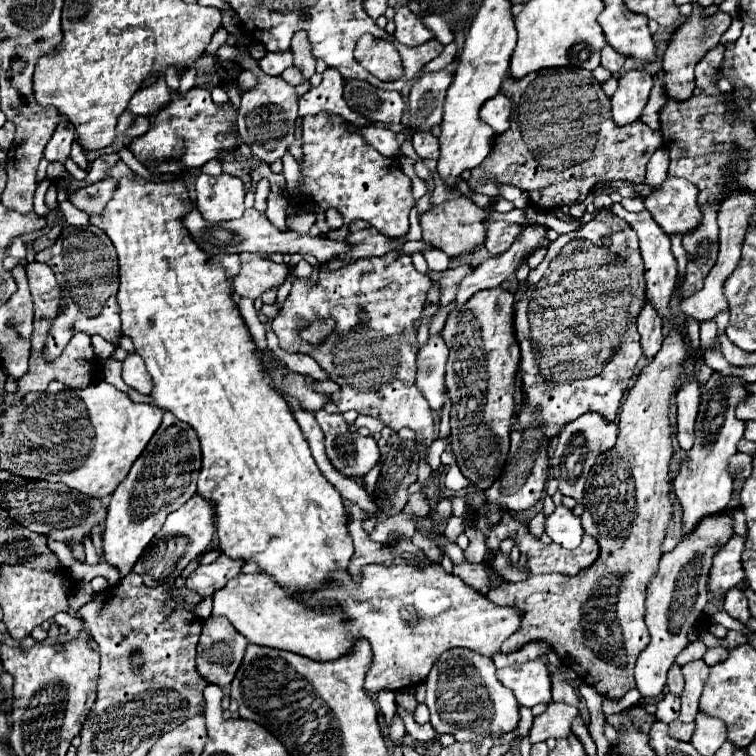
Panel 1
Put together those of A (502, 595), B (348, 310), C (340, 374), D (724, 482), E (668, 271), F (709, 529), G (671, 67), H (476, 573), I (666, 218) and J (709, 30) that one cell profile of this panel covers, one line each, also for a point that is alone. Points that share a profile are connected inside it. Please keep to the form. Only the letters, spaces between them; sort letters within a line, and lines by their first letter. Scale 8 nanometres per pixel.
A
B C
D
E
F
G J
H
I

